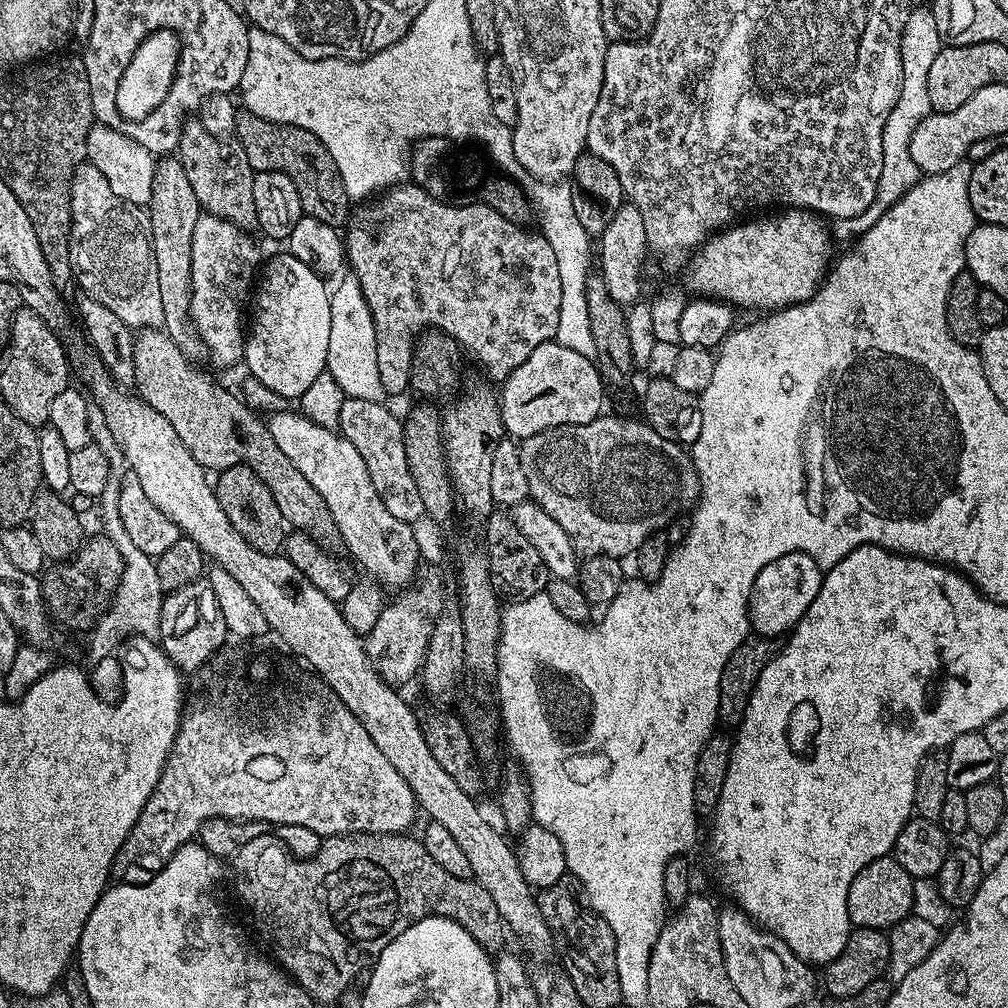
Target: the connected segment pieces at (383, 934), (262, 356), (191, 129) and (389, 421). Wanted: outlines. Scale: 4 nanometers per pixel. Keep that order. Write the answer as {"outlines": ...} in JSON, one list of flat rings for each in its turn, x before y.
{"outlines":[[[265,834,258,838,250,838,250,842,246,842,246,846,239,848,230,857,230,864,232,864,232,880,236,883,236,892,240,895,241,902,248,907,248,912,252,915,257,930,264,935,265,942,272,947,273,953,271,952,271,955,274,957,275,963,283,968,295,980,296,985,307,996,311,996,317,1005,324,1003,325,1000,336,1000,347,990,348,983,356,976,356,960,362,959,363,956,375,957,390,942,394,942,394,938,398,938,398,934,402,934,414,922,425,920,431,916,441,916,447,920,458,922,458,926,462,926,462,930,466,930,466,934,470,934,470,938,474,938,474,942,482,945,489,954,499,953,502,948,500,935,505,935,506,925,502,914,498,914,498,906,494,906,494,898,490,898,490,893,476,880,454,878,454,874,446,874,446,870,442,870,442,866,438,866,438,862,434,862,434,858,430,858,430,854,426,854,423,843,417,837,415,840,412,834,329,836,321,843,318,854,307,858,297,858,274,834]],[[284,250,281,256,276,256,272,261,265,263,262,268,262,275,259,277,258,283,254,288,254,300,256,296,256,305,252,308,252,324,247,325,246,335,244,338,244,358,243,363,248,364,248,372,250,376,257,379,265,387,269,387,277,395,282,395,288,402,299,401,302,394,306,394,306,390,310,390,310,385,314,383,314,378,318,378,318,374,322,374,328,367,328,351,330,350,330,288,325,277,319,276,314,270,310,270,310,266,306,266,306,262,298,262,298,258,294,258,292,253]],[[198,118,185,119,180,135,178,159,186,170,186,178,201,209,207,215,217,216,236,224,239,228,252,230,257,227,254,210,254,173,239,140,224,139,206,130]],[[346,398,340,411,341,436,349,439,362,456,370,472,370,482,389,508,390,513,398,519,416,522,425,515,422,497,418,495,418,486,410,478,410,466,406,466,406,446,404,445,404,426,401,417,395,416,381,402,366,402,362,398]]]}

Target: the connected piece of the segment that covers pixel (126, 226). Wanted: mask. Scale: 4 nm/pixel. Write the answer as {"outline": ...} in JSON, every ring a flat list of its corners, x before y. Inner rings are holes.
{"outline":[[87,162,78,165,74,170,70,186,70,214,70,258,75,275,78,280,80,276,80,284,84,287,81,288,83,295,93,296,98,302,102,302,102,306,106,306,110,314,118,314,118,318,122,318,128,328,160,328,164,315,162,294,158,291,158,262,154,262,151,215,141,205,126,202,126,198,118,198,98,166]]}

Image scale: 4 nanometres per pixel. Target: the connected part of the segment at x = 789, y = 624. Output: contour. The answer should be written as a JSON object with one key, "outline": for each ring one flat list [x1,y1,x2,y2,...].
{"outline":[[791,552,766,566,754,578,752,593,748,599,748,623,758,636,783,637,791,633,796,623,810,610,810,602,818,598,818,590,824,581,824,572,805,552]]}

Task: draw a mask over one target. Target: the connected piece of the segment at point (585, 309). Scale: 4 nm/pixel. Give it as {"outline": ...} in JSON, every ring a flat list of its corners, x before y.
{"outline":[[529,179,526,185,526,193,535,215,541,224,538,225,539,231,550,242,550,247,554,250,554,258,558,261,558,275,562,281,562,310,558,310,558,330,556,331,555,343,566,346,566,350,575,350,583,356,595,357,594,334,590,331,590,306,586,302,586,282,590,275,590,269,594,264,594,252,588,249,590,238,586,230,582,230,582,222,578,222,578,214,574,214,574,188,568,182,545,182,543,180]]}

